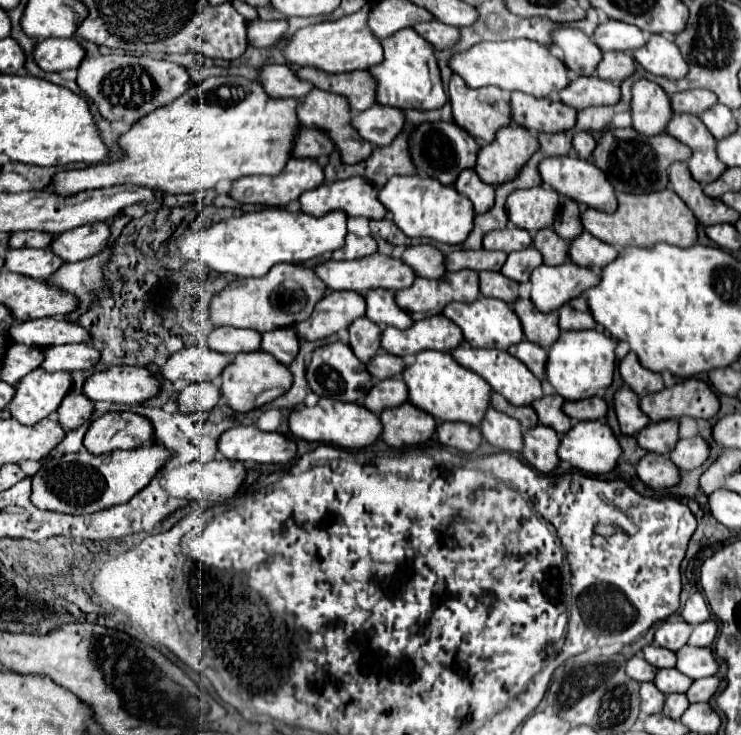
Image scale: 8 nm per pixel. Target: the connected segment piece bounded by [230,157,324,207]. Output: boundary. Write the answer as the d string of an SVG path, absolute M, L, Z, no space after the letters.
M290 159L284 167L284 171L276 177L264 177L264 175L252 175L252 177L240 177L230 187L230 197L238 203L252 203L252 205L268 205L268 207L286 207L290 201L296 201L304 191L316 189L324 181L324 171L316 161L310 159Z

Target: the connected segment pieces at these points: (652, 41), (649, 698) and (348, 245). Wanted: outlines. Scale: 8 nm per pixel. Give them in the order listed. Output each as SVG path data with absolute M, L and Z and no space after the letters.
M650 35L644 47L632 51L632 57L638 65L654 75L668 79L682 79L688 73L688 65L682 59L678 47L664 35Z
M642 683L640 685L640 711L652 715L660 713L664 705L664 695L656 689L654 683Z
M348 233L344 247L336 249L332 253L332 259L336 259L336 261L340 261L340 259L360 259L360 257L366 257L366 255L372 255L372 253L376 253L376 241L374 241L372 235L358 237L354 233Z

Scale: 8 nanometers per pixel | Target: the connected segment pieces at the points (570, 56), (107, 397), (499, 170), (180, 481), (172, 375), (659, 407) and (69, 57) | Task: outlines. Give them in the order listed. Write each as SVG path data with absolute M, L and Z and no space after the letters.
M558 27L552 31L552 43L564 51L564 65L574 75L596 75L596 65L602 59L596 43L580 29Z
M120 365L92 373L84 381L82 391L92 401L140 405L142 401L158 395L160 381L152 377L144 367Z
M506 125L496 131L492 143L480 147L474 169L484 183L498 185L514 179L536 149L534 133L520 125Z
M214 459L214 461L208 461L208 463L192 461L192 463L184 463L180 467L174 467L166 475L164 489L170 495L176 495L176 497L188 499L188 501L196 499L196 501L202 501L202 503L222 503L238 491L244 475L246 475L246 469L240 461L228 461L228 459Z
M198 343L172 353L160 367L160 377L172 383L178 379L186 379L192 383L214 381L220 375L222 367L226 367L230 361L232 357Z
M684 379L674 387L666 387L658 393L648 393L640 399L640 409L650 421L678 419L678 417L702 417L710 419L716 415L720 403L714 391L700 379Z
M42 39L36 43L34 61L44 71L76 69L86 51L76 39Z

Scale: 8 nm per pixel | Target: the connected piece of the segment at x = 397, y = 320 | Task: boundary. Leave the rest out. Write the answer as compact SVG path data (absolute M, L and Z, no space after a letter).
M372 289L364 293L364 299L366 299L366 317L376 325L394 325L400 329L408 329L412 325L408 313L396 305L394 291Z

